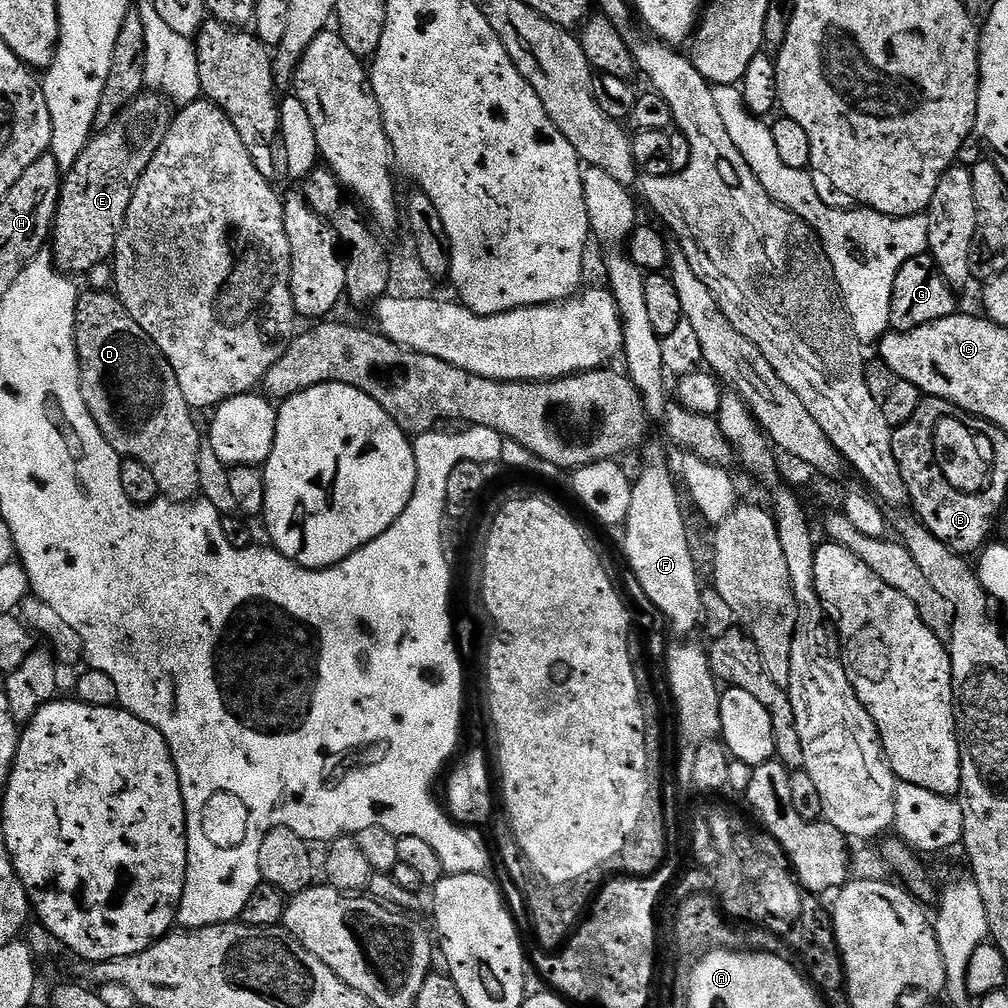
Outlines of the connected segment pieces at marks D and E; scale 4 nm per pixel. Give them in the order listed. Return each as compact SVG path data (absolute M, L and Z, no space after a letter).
M84 290L76 298L76 353L80 359L82 398L106 442L121 458L142 462L154 474L161 497L168 502L187 502L201 495L198 480L198 454L202 447L202 428L196 425L194 409L186 402L182 386L160 353L158 346L130 318L126 306L111 291Z
M151 90L141 92L108 128L89 139L78 162L67 169L51 234L54 244L56 240L54 259L61 272L83 277L94 266L111 261L136 184L146 166L150 166L158 146L162 146L173 115L173 105L167 99Z

